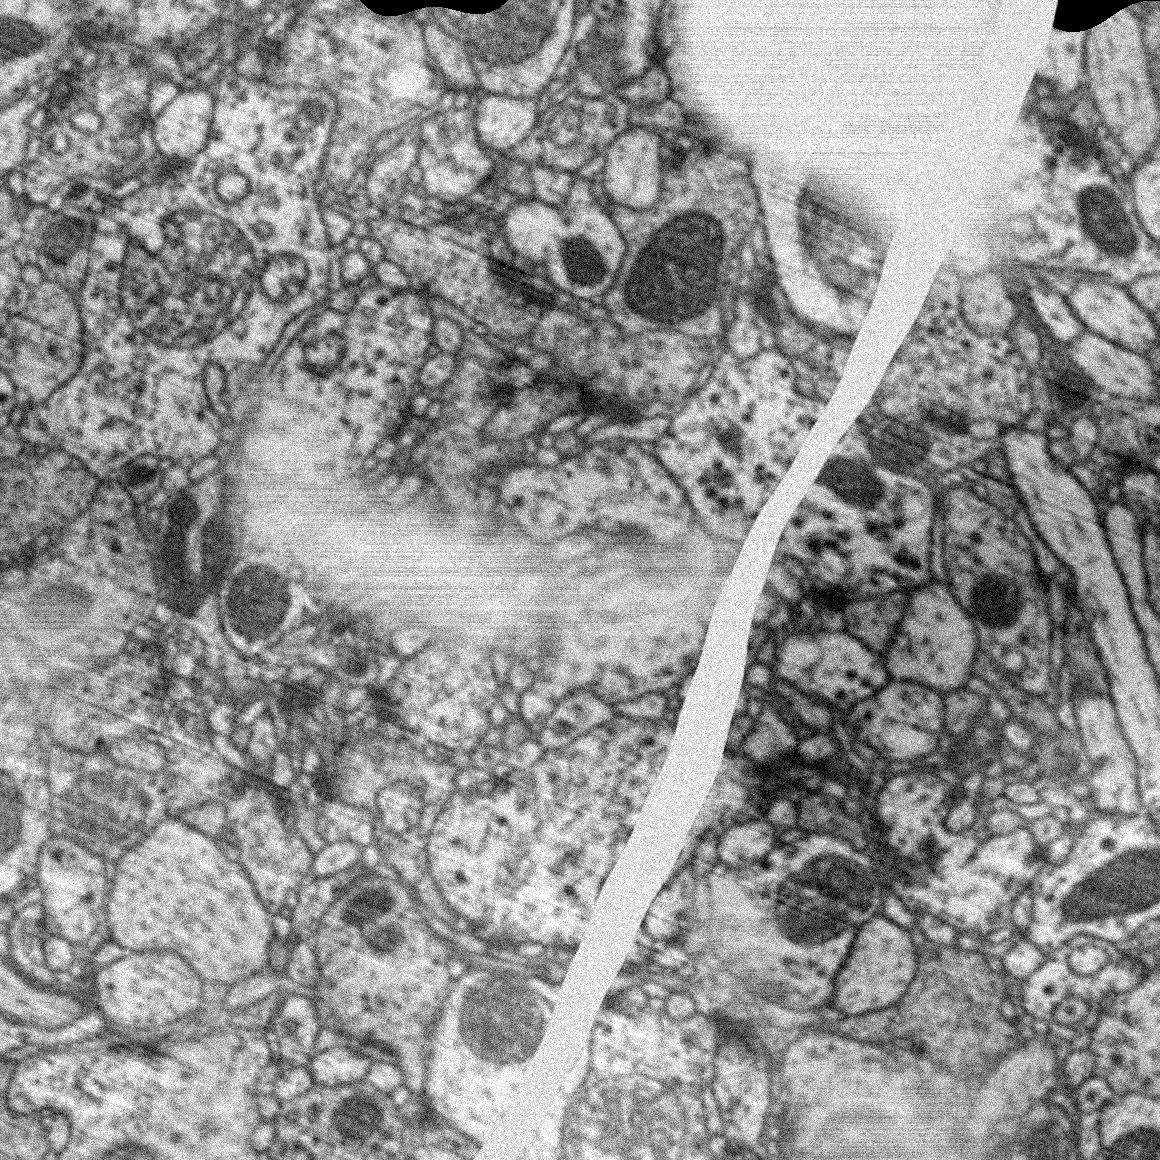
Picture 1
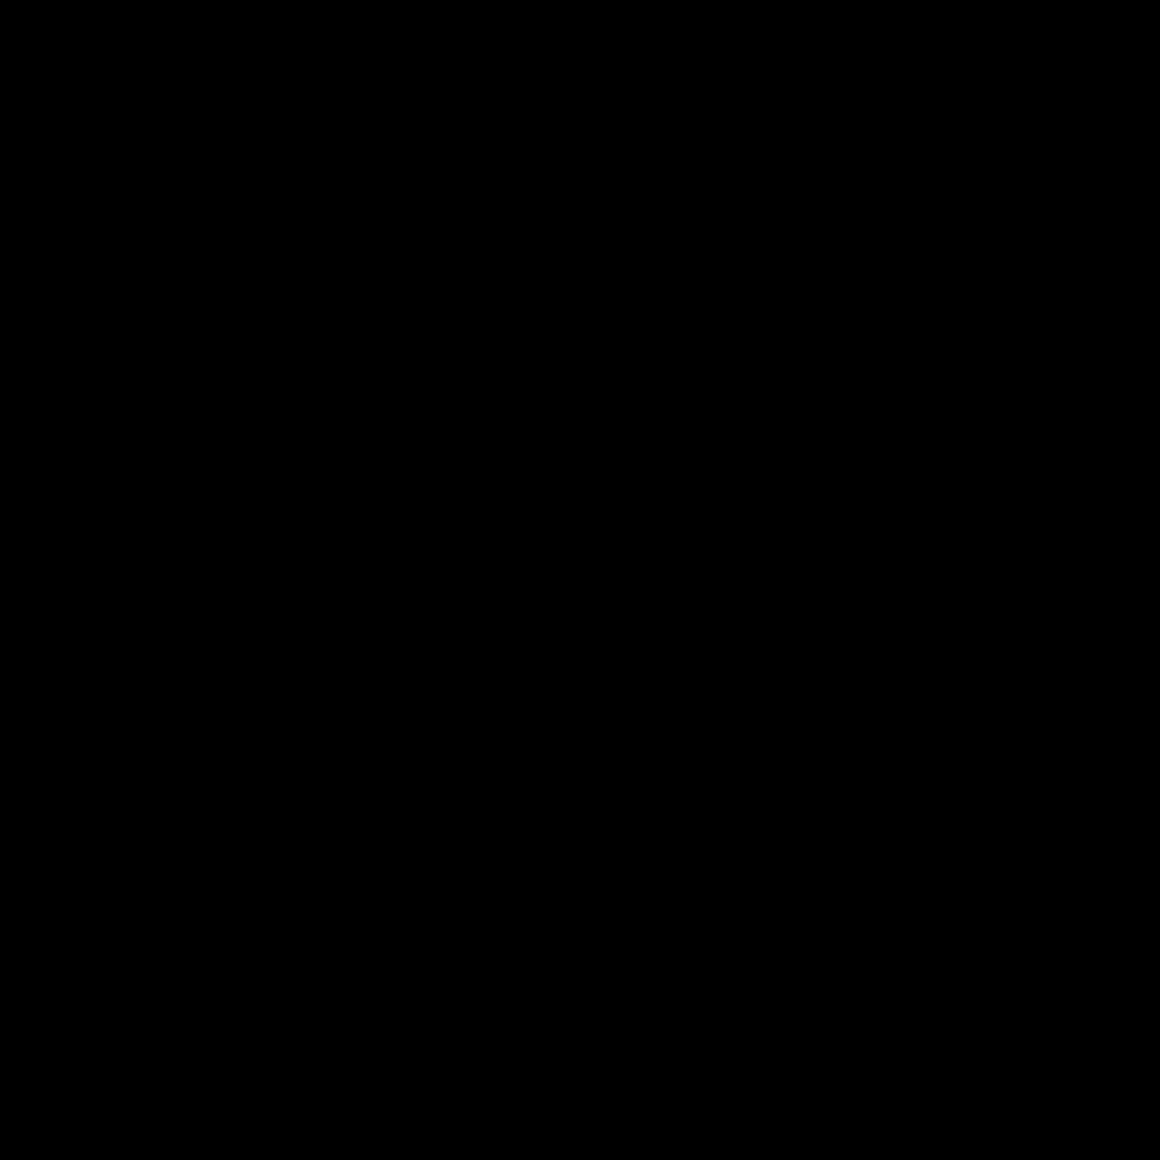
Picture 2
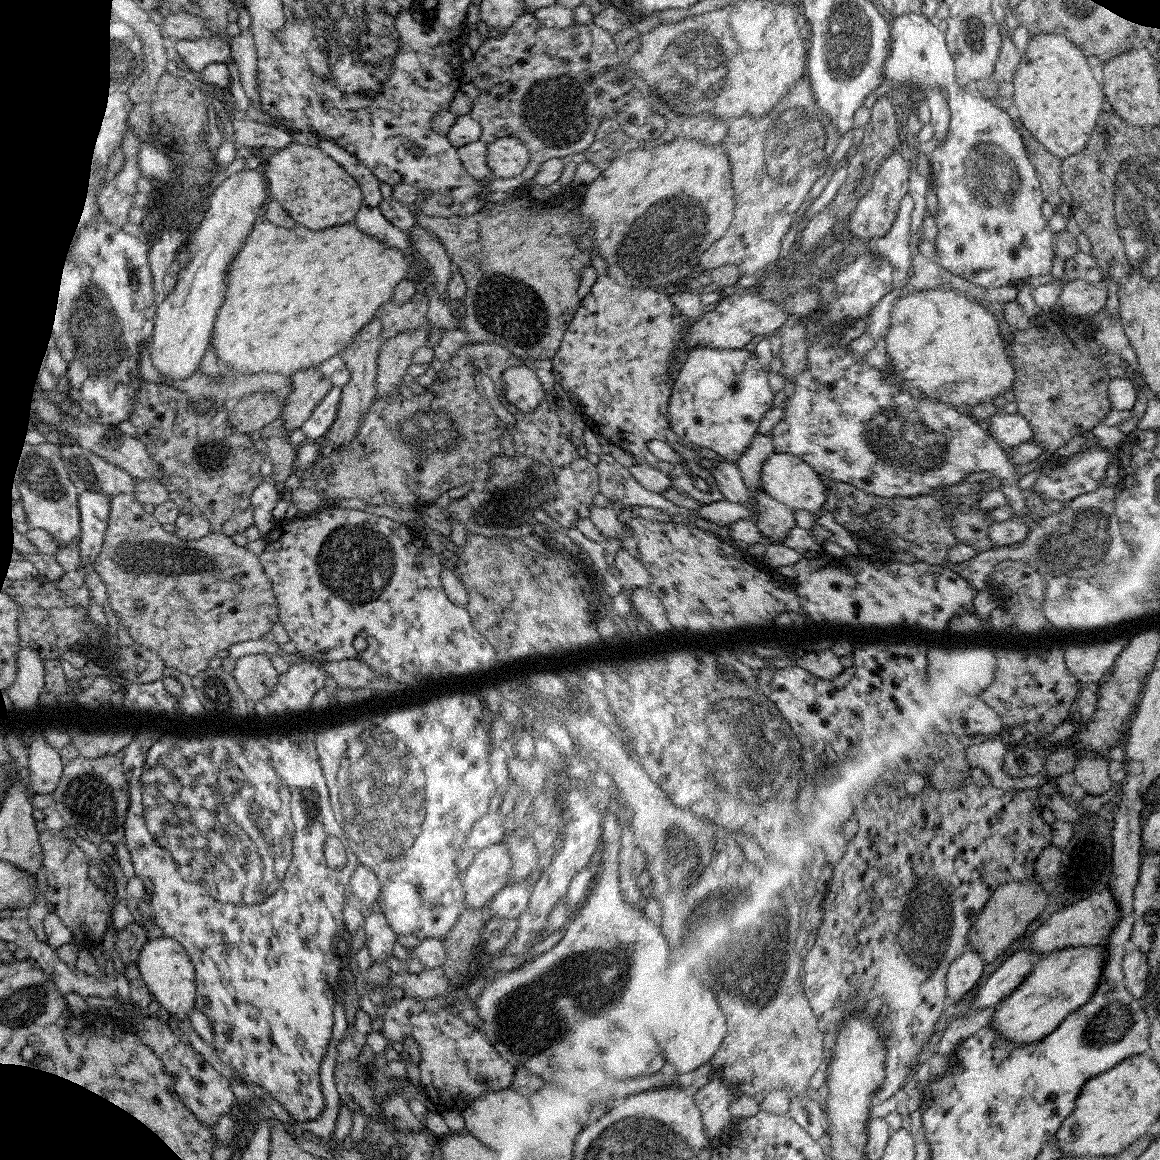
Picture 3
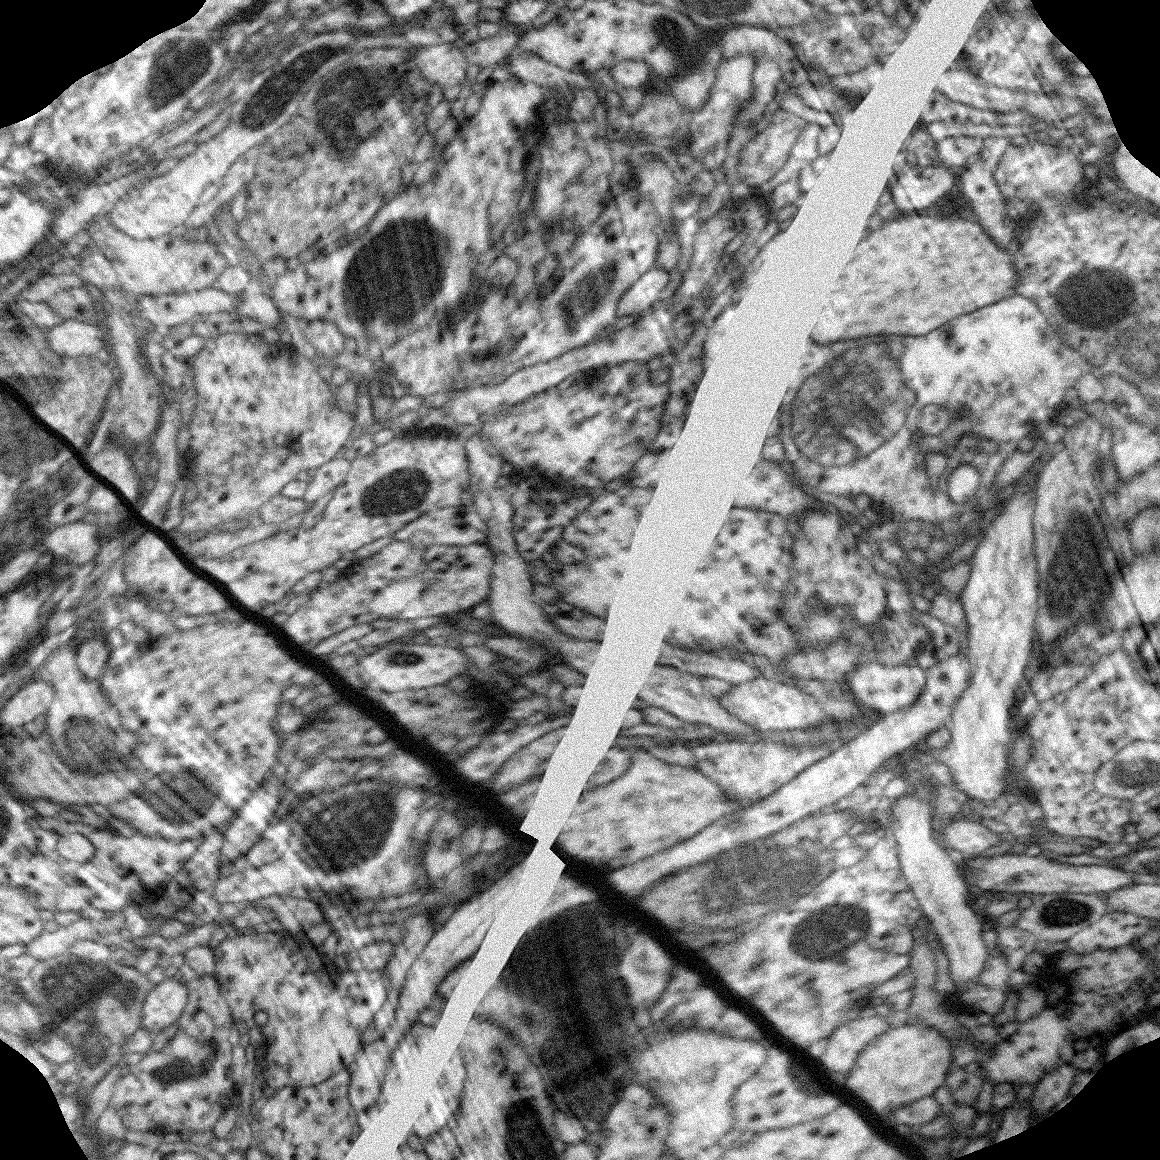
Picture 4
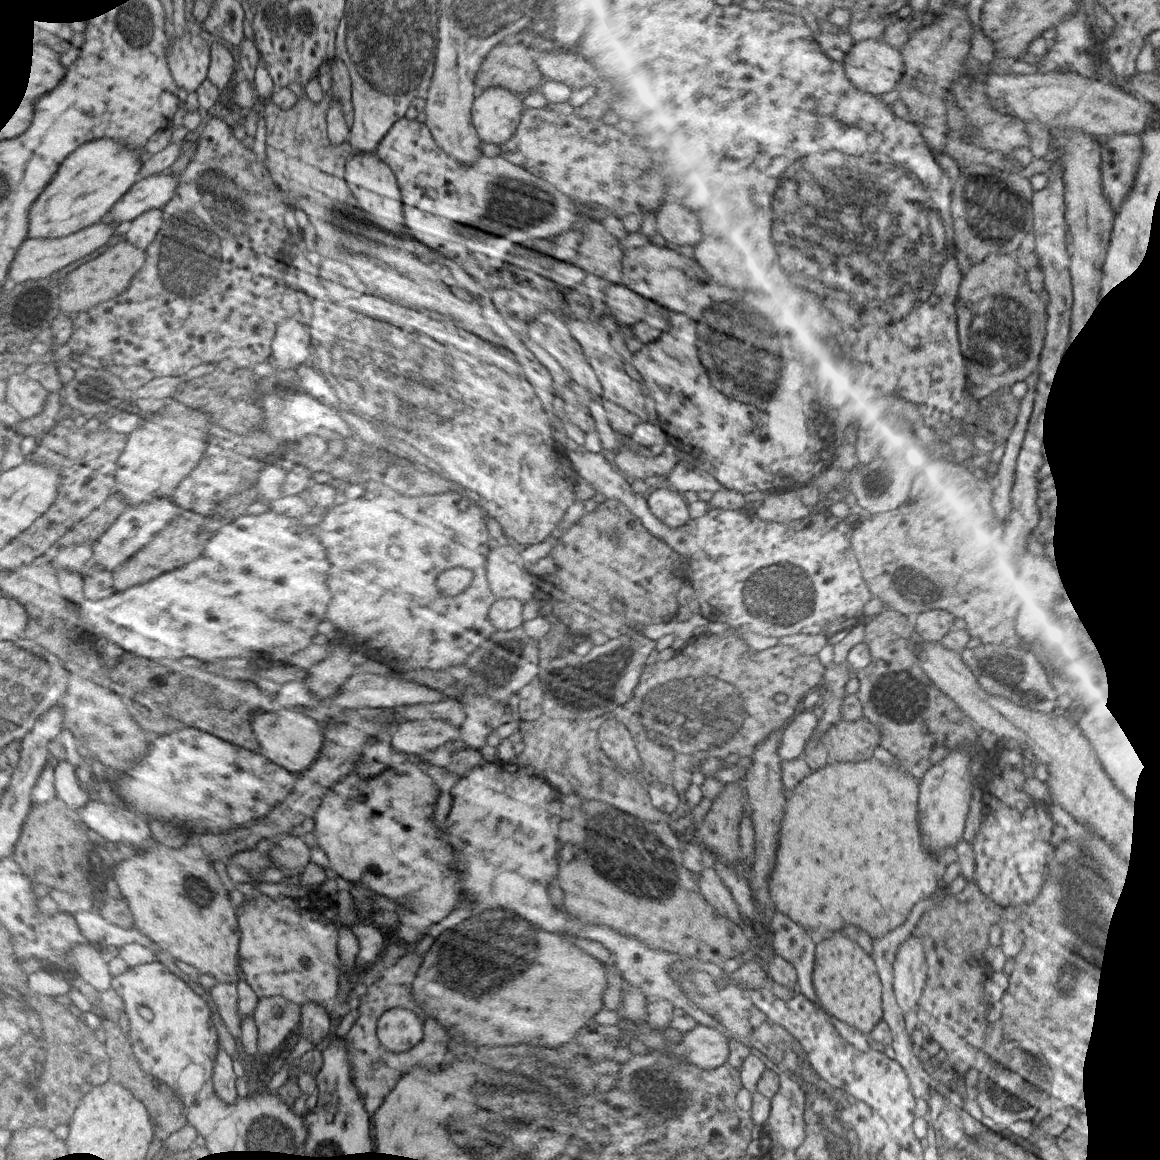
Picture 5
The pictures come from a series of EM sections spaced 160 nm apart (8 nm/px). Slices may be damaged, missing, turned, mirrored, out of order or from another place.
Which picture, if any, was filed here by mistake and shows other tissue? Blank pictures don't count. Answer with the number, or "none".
4

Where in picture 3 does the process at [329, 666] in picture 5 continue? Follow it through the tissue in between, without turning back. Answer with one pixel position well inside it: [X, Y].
[776, 516]

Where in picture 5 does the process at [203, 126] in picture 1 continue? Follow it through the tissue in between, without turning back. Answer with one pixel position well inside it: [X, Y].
[874, 64]

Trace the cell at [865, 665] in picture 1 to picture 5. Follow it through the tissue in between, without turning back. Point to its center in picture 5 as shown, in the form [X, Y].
[243, 601]

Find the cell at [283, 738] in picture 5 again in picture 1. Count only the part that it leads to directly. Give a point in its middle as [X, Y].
[744, 843]

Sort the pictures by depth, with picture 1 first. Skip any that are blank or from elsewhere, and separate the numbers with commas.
1, 3, 5

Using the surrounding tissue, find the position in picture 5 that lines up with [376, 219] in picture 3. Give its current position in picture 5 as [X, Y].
[801, 958]

